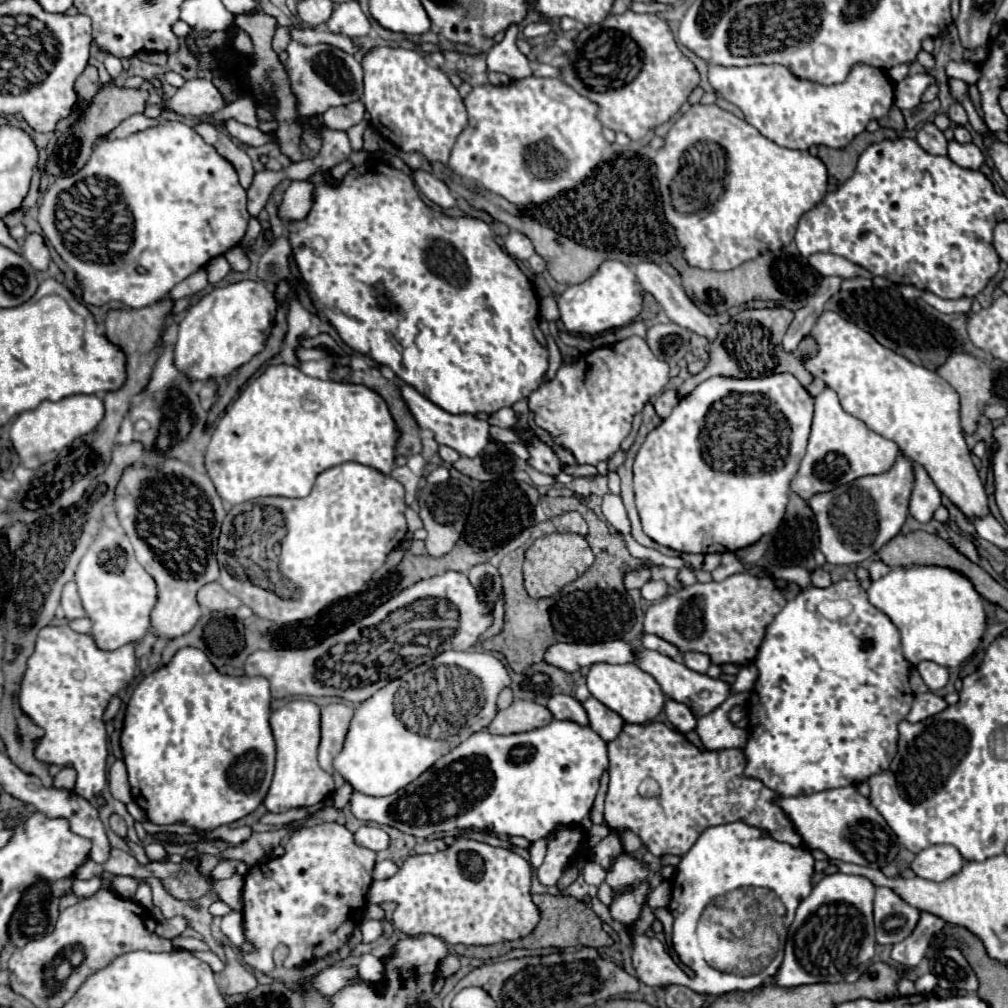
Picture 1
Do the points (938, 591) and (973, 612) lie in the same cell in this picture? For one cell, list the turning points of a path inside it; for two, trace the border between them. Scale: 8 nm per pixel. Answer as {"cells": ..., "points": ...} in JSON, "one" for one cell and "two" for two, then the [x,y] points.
{"cells":"one","points":[[963,615]]}

